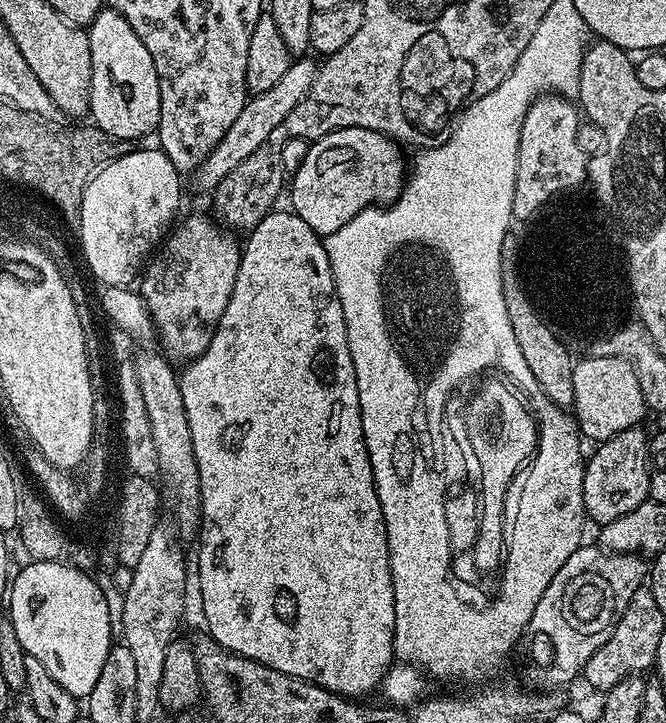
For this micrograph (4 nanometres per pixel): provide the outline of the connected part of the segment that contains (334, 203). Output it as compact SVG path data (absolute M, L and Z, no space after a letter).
M365 128L334 130L321 140L311 141L306 158L290 176L291 211L295 212L298 218L302 218L302 222L306 222L310 230L314 230L323 238L334 234L334 230L342 230L342 226L346 226L346 222L350 222L350 218L354 218L362 210L395 202L404 191L406 183L403 151L405 152L405 149L391 136Z

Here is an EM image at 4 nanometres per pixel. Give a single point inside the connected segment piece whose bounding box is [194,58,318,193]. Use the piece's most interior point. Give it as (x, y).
(264, 114)

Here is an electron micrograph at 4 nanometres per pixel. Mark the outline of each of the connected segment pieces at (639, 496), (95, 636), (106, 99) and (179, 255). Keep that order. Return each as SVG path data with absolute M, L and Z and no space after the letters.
M637 426L630 430L622 430L622 434L614 434L614 438L603 441L600 448L591 457L587 457L584 466L584 511L589 521L597 520L597 525L603 526L614 522L614 518L622 518L622 514L630 514L634 506L642 506L644 500L649 499L650 466L648 465L649 433L643 432L643 427Z
M33 560L26 564L17 576L15 573L11 577L10 595L6 600L9 610L12 611L10 619L14 634L18 634L18 642L22 642L25 653L38 658L38 662L46 666L46 670L61 689L65 688L72 696L86 698L94 690L94 682L98 682L98 674L102 674L106 654L114 643L114 616L113 613L112 616L108 613L108 600L87 571L58 561Z
M105 7L94 18L92 24L87 25L88 41L90 42L90 62L92 63L92 77L90 78L90 120L93 125L102 130L106 130L106 134L114 134L114 138L119 140L127 140L135 142L143 136L148 136L157 131L160 127L160 79L154 70L154 58L150 58L150 50L146 50L146 46L142 46L142 38L138 38L138 34L134 34L134 30L130 26L130 22L126 22L126 18L122 18L122 14L118 14L110 7Z
M211 215L208 216L188 216L184 221L181 219L167 233L155 255L147 261L139 281L141 284L138 284L138 291L144 297L144 305L152 315L152 323L158 336L160 332L160 340L165 348L163 351L177 361L180 359L184 360L183 362L191 362L208 349L214 338L214 330L230 302L234 282L238 278L241 241L236 241L237 237L229 229L217 223Z

